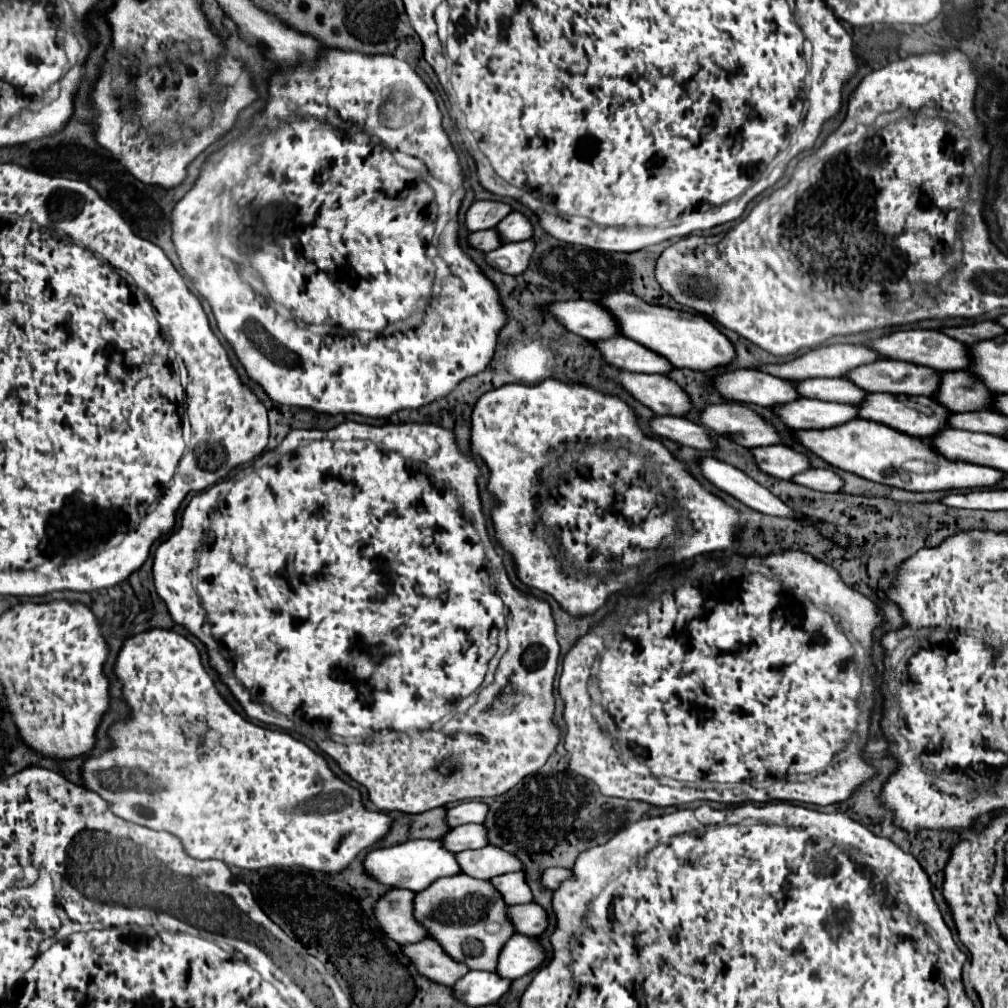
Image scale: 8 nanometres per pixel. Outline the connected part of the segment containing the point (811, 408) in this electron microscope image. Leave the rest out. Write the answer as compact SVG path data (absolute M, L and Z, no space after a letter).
M798 398L796 402L786 402L772 410L776 418L780 418L790 430L832 428L850 422L858 416L858 408L852 404L838 404L810 398Z

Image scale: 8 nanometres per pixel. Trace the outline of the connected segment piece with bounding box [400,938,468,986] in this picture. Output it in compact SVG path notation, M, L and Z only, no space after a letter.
M424 938L416 944L402 944L400 950L416 966L420 976L432 982L442 982L444 986L452 986L468 972L464 964L458 964L448 958L444 950L430 938Z

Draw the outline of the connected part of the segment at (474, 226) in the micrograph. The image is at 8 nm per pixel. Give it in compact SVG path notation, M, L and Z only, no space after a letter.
M478 200L468 208L464 226L468 228L468 232L488 230L488 228L494 228L506 214L510 214L508 204L492 202L492 200Z

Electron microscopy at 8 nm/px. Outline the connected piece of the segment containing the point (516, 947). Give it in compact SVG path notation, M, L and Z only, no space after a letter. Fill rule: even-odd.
M514 934L504 944L504 950L500 950L496 974L500 974L500 978L508 978L508 980L520 978L520 976L536 970L542 964L544 956L546 956L546 952L540 948L536 938Z

